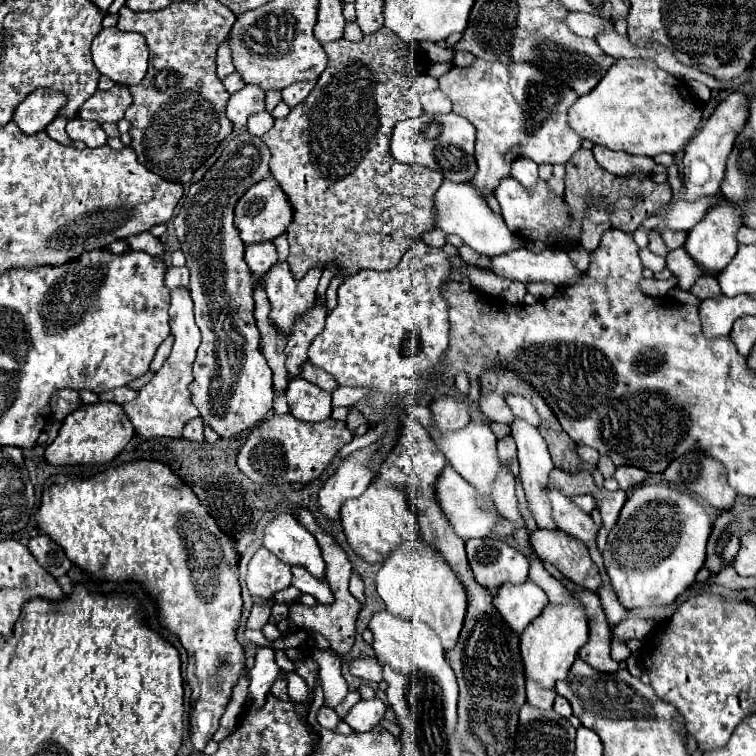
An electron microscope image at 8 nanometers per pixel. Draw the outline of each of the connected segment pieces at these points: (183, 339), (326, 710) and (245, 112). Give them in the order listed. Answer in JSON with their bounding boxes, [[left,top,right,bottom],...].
[[123,288,201,440],[317,706,339,730],[227,84,265,130]]

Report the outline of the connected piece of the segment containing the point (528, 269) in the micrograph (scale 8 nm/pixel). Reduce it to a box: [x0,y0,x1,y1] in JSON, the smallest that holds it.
[489,248,583,286]

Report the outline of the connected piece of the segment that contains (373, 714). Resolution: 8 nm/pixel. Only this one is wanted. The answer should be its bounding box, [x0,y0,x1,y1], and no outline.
[345,698,385,734]

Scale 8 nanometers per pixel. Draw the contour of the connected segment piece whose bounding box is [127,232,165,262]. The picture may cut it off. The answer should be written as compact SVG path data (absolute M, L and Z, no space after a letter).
M141 232L139 236L133 236L133 238L127 238L127 244L131 246L131 250L141 250L141 252L147 252L159 260L165 262L165 248L163 244L151 236L149 232Z

